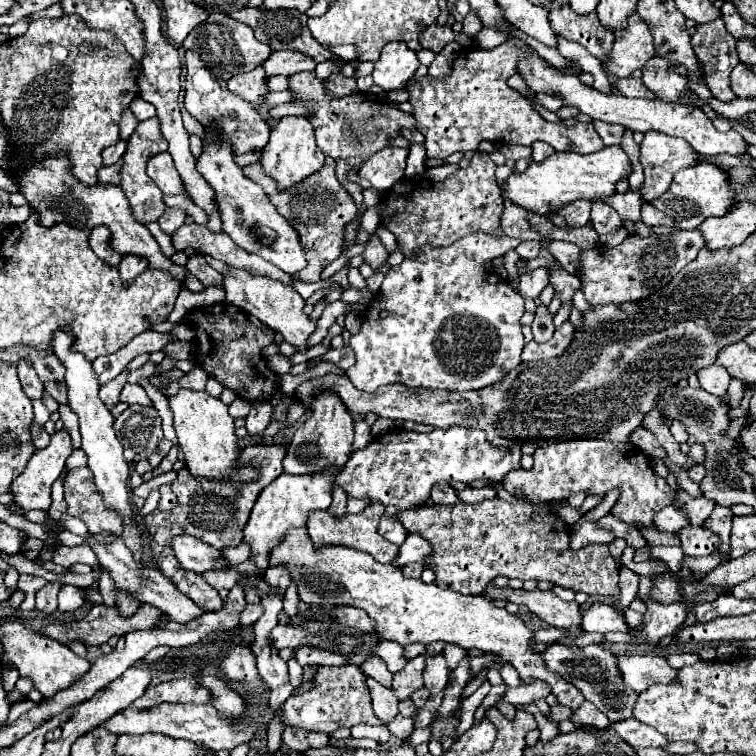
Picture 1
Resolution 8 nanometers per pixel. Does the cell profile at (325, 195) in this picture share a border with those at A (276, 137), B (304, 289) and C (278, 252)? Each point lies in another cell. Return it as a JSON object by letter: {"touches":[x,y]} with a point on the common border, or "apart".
{"A":{"touches":[292,185]},"B":{"touches":[306,281]},"C":{"touches":[281,215]}}

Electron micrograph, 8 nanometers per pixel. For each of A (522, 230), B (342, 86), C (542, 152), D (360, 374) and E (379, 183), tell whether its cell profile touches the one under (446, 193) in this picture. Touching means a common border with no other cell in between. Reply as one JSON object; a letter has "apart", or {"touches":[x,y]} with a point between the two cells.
{"A":{"touches":[501,215]},"B":"apart","C":"apart","D":{"touches":[453,243]},"E":{"touches":[393,184]}}

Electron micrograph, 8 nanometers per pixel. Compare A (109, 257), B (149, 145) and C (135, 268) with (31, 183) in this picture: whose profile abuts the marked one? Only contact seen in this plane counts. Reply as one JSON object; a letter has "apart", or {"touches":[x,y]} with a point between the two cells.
{"A":{"touches":[108,239]},"B":{"touches":[129,206]},"C":{"touches":[138,255]}}

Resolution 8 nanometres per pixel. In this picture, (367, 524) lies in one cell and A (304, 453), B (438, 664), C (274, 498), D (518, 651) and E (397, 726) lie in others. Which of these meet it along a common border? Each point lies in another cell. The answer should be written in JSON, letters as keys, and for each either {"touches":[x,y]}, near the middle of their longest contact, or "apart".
{"A":"apart","B":"apart","C":{"touches":[312,513]},"D":{"touches":[345,546]},"E":"apart"}

